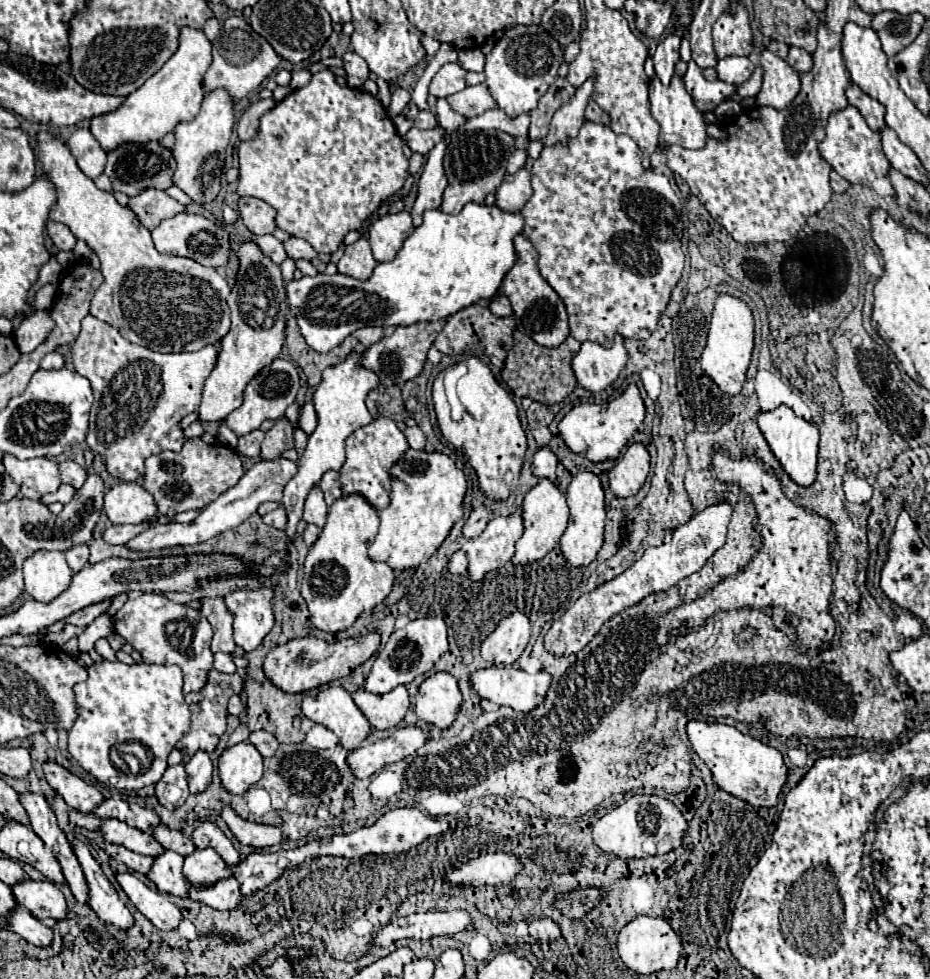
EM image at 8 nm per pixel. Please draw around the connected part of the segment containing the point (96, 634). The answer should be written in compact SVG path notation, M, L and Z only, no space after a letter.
M104 613L104 615L96 617L96 619L82 631L82 635L78 637L78 647L80 647L80 651L90 651L100 637L108 637L112 631L114 631L114 629L112 629L112 617L110 617L110 615Z

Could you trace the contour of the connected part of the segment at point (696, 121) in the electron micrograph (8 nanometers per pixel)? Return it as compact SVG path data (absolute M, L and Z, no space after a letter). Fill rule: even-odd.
M674 75L668 85L662 85L658 77L650 79L650 113L660 125L660 145L682 145L686 149L704 149L708 135L706 135L706 119L704 111L700 111L692 99L692 95L686 91L684 79L680 75Z

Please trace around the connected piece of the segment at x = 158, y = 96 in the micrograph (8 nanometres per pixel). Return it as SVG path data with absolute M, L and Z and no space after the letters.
M180 27L178 41L178 51L138 91L128 95L118 111L94 117L90 121L90 131L100 141L104 151L112 151L118 147L118 143L126 141L160 141L166 133L174 131L178 123L190 121L198 115L206 93L202 83L204 73L212 63L212 41L204 35L202 29L194 27Z

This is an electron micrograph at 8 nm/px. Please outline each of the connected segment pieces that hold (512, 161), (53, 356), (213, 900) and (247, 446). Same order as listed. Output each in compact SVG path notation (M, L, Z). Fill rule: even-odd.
M522 149L512 151L512 155L510 155L510 159L508 159L508 173L516 173L518 169L522 169L524 163L526 163L526 159L528 159L526 151L522 151Z
M52 351L52 353L48 353L42 361L40 361L40 369L46 369L46 371L50 371L50 369L62 369L64 367L64 357L58 353L58 351Z
M226 877L226 879L220 879L216 881L214 885L192 885L190 883L190 889L188 889L188 897L194 899L194 901L200 901L208 907L214 907L214 909L234 909L238 907L242 895L240 895L240 889L238 889L238 881L234 877Z
M260 429L252 431L248 435L242 435L240 441L238 441L238 445L236 445L236 453L242 455L242 457L248 457L248 459L260 455L260 443L262 443L262 439L264 439L264 433Z

